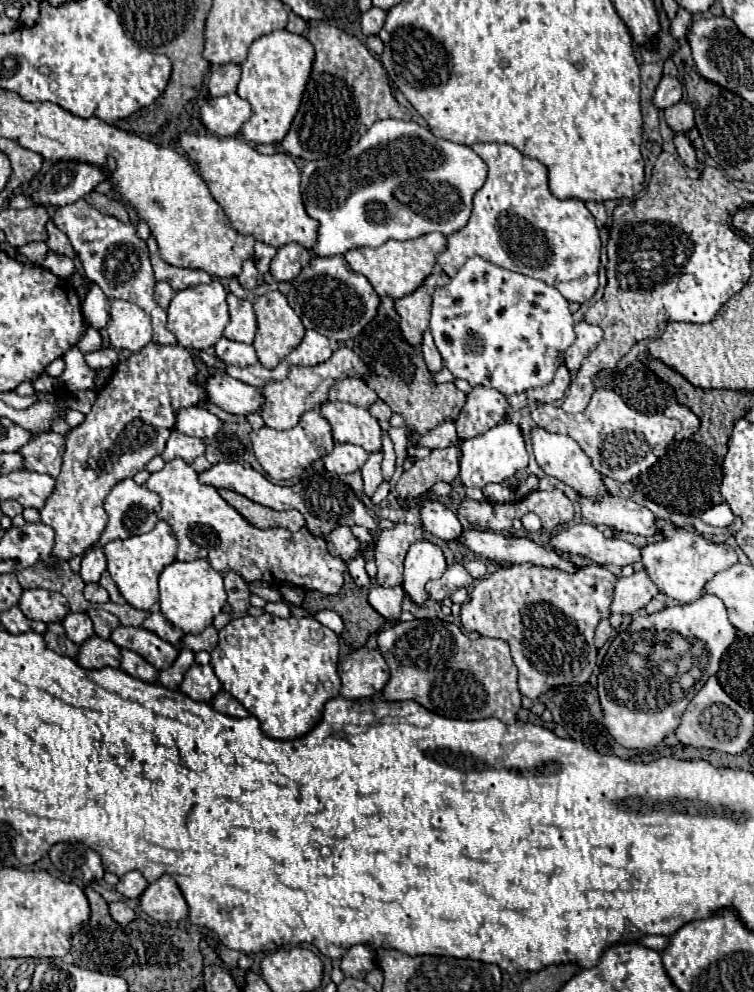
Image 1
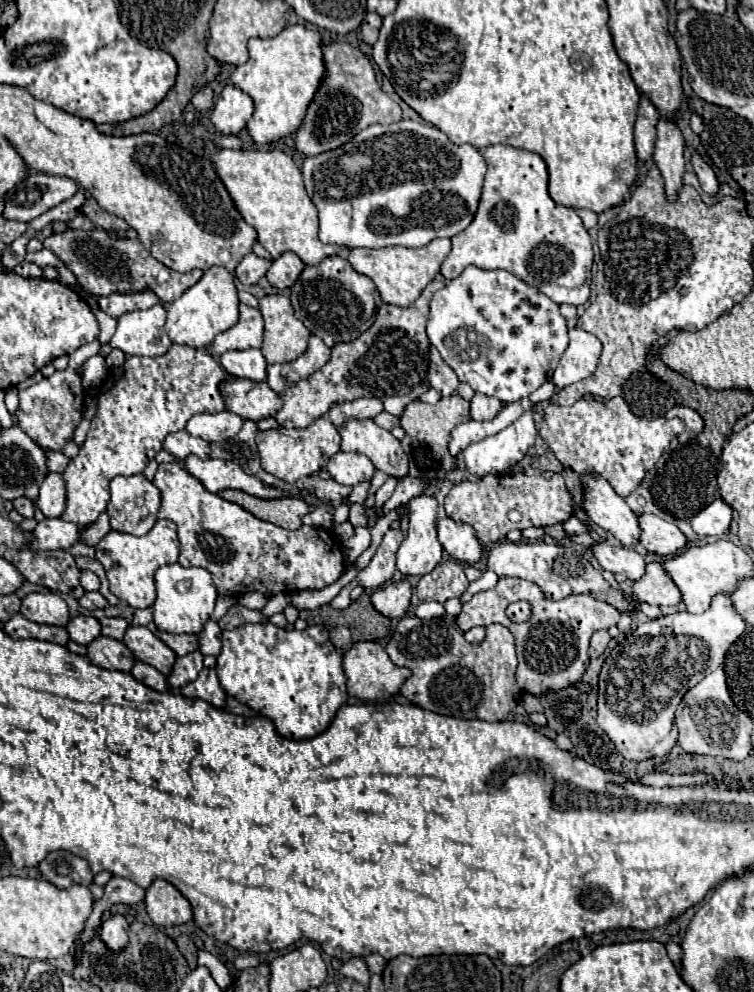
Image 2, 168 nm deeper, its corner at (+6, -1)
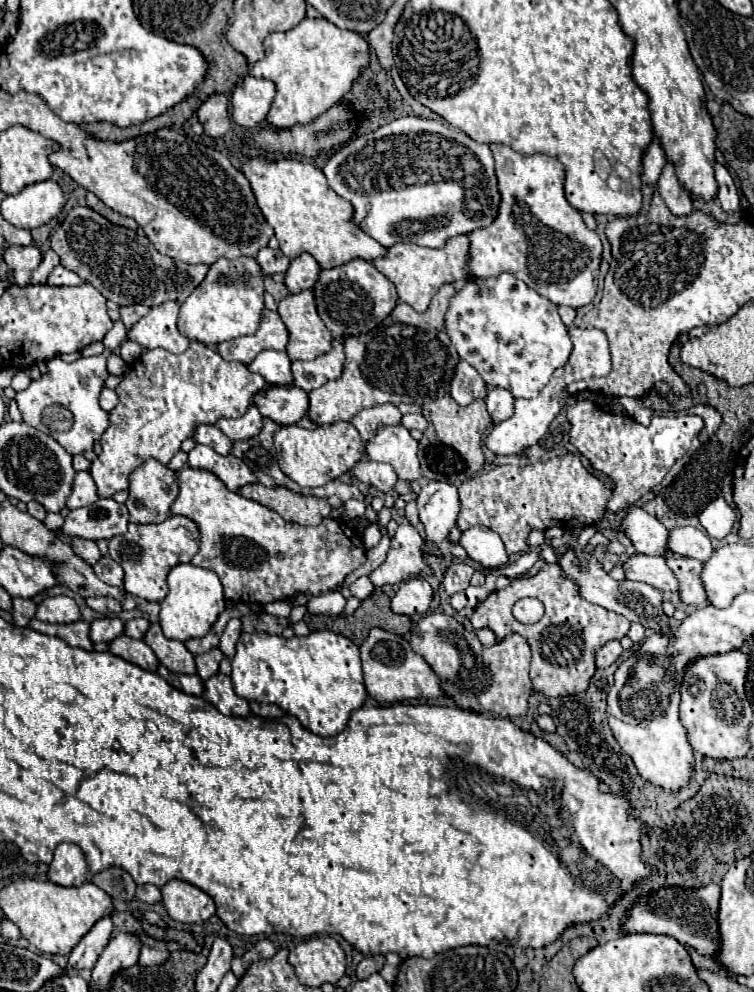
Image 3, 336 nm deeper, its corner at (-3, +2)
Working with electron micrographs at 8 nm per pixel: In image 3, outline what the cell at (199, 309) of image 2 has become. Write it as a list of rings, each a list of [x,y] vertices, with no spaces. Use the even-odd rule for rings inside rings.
[[[241,257],[235,261],[219,259],[209,267],[203,283],[181,303],[177,321],[179,333],[205,345],[219,345],[241,335],[251,335],[259,327],[263,293],[263,275],[253,257]]]

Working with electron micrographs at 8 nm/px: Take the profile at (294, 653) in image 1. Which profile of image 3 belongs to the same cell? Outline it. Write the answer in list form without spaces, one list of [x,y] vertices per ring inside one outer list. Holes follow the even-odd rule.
[[[327,629],[289,639],[269,633],[241,633],[231,665],[233,689],[239,697],[279,705],[285,713],[297,717],[307,731],[321,737],[341,733],[349,713],[359,709],[367,697],[359,649],[347,637]]]

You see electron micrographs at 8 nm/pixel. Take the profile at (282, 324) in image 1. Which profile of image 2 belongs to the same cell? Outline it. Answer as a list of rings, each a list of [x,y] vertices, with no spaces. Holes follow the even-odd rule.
[[[286,294],[260,298],[260,312],[264,316],[262,354],[268,364],[292,362],[304,354],[310,330],[294,316]]]

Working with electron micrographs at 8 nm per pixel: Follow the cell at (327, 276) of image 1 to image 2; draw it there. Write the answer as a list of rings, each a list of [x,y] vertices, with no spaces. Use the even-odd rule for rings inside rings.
[[[328,256],[320,264],[304,268],[296,284],[290,288],[290,300],[296,318],[304,322],[314,336],[322,338],[326,346],[334,346],[338,342],[356,340],[374,324],[380,296],[374,282],[368,276],[358,274],[346,258]]]

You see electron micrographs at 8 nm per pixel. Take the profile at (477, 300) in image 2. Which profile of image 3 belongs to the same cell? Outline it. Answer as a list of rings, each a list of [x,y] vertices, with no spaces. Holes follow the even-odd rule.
[[[501,273],[489,279],[467,279],[461,291],[457,291],[449,301],[445,313],[445,331],[459,357],[471,367],[475,367],[489,387],[507,389],[515,399],[537,397],[555,373],[555,369],[567,363],[573,349],[567,327],[563,325],[557,313],[557,305],[551,303],[547,297],[539,295],[535,289],[527,287],[521,279],[513,277],[511,273]]]

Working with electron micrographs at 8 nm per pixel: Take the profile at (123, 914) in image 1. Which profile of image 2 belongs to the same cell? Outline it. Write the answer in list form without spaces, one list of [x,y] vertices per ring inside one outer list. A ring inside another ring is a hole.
[[[114,914],[112,918],[108,918],[102,924],[100,940],[112,952],[122,952],[122,948],[126,948],[126,944],[128,944],[128,922],[126,922],[126,918],[122,914]]]

